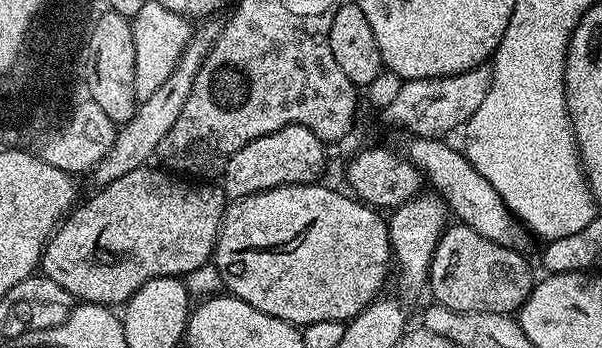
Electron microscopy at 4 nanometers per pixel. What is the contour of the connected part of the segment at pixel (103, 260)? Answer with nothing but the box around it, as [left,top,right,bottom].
[42,168,229,307]

